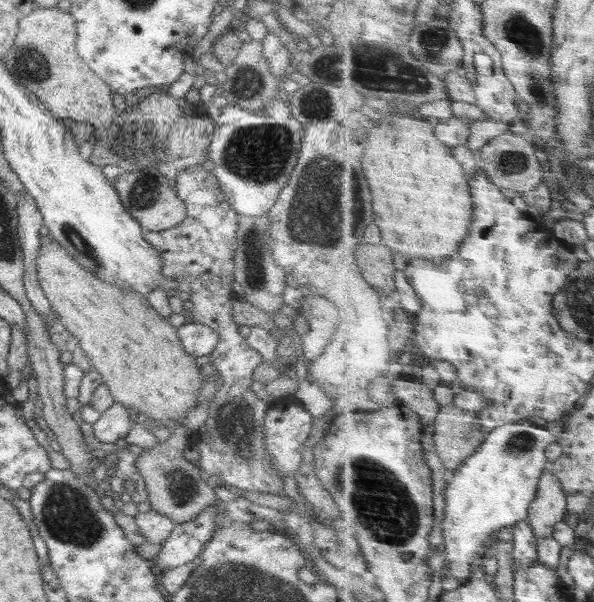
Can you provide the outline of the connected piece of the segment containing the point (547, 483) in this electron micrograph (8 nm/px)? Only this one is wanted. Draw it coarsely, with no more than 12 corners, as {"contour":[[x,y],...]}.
{"contour":[[547,468],[528,519],[537,538],[555,535],[568,494]]}

